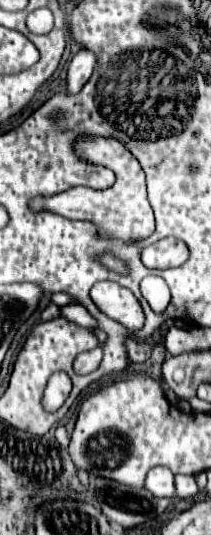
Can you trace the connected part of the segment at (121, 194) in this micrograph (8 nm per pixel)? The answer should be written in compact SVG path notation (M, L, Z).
M83 136L81 139L77 139L75 153L90 163L111 169L115 173L117 185L107 191L69 189L65 193L57 193L51 197L37 195L29 201L31 211L35 211L35 213L49 211L49 213L57 213L57 215L69 217L69 219L89 219L95 225L99 225L103 235L119 237L125 241L137 241L137 239L149 237L155 231L155 217L153 217L153 209L147 201L147 193L145 193L143 169L141 169L139 161L125 149L125 145L119 141L113 141L113 139Z

